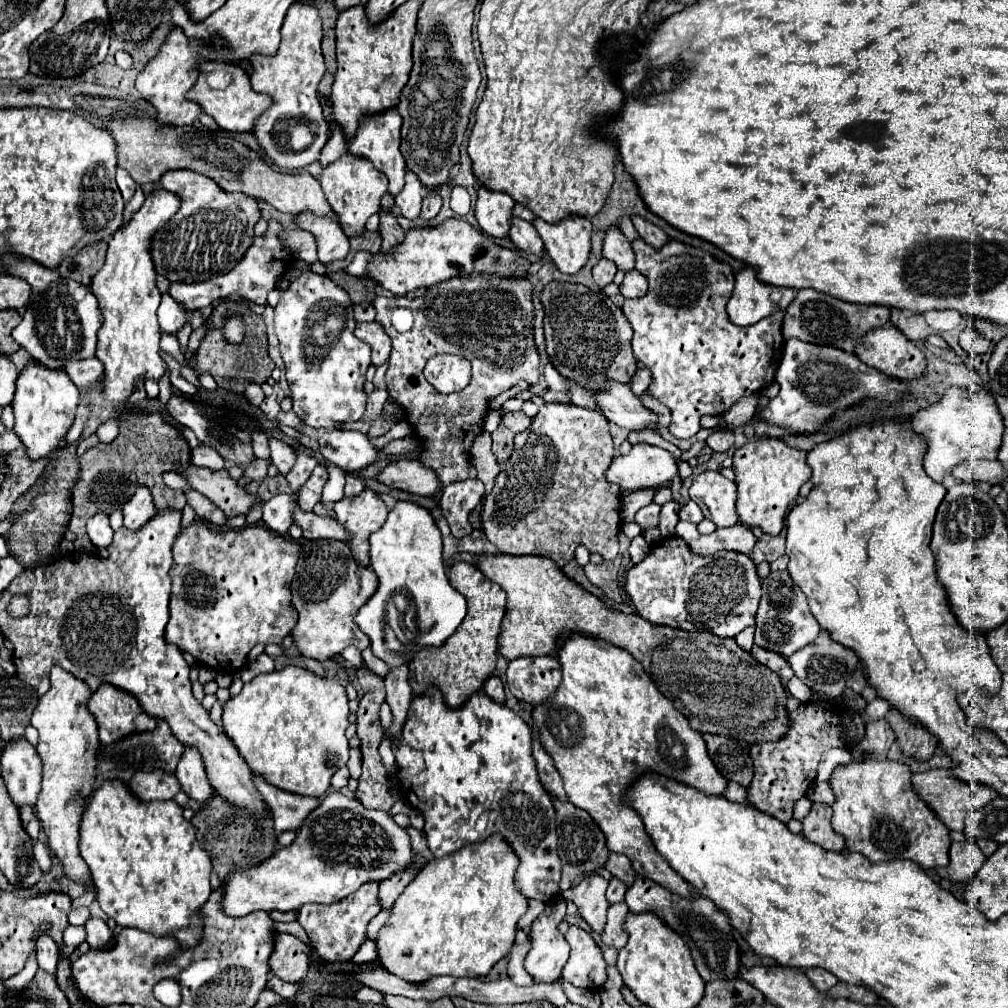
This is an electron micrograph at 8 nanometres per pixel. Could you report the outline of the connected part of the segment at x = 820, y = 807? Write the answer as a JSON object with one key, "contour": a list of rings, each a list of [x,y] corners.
{"contour":[[[814,803],[810,815],[802,821],[804,823],[802,835],[808,841],[820,845],[822,849],[840,853],[840,851],[844,851],[844,837],[834,833],[830,819],[832,819],[832,807],[824,805],[824,803]]]}

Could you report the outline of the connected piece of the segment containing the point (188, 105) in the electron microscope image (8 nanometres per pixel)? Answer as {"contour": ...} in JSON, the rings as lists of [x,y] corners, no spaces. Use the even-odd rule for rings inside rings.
{"contour":[[[176,27],[166,43],[160,49],[160,55],[154,57],[146,69],[136,77],[136,89],[138,93],[150,101],[156,109],[156,121],[160,125],[170,125],[170,127],[182,127],[182,125],[192,125],[202,109],[198,107],[198,103],[188,101],[184,95],[190,91],[190,87],[196,81],[196,65],[202,61],[198,51],[200,51],[200,43],[196,39],[188,39],[184,35],[184,31],[180,27]]]}

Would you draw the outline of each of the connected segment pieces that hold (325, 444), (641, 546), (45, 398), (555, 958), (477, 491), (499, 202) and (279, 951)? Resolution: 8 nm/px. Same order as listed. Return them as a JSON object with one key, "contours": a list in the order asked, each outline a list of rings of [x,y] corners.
{"contours":[[[[330,429],[320,439],[320,453],[346,471],[358,471],[378,459],[378,451],[370,445],[368,435],[358,431]]],[[[642,535],[634,537],[634,539],[632,539],[632,545],[630,545],[630,549],[628,549],[628,553],[630,553],[630,557],[632,557],[632,563],[644,561],[644,557],[648,555],[648,551],[650,551],[650,547],[648,547],[648,543],[644,541]]],[[[30,363],[16,381],[12,401],[14,431],[26,447],[26,455],[36,461],[48,457],[70,431],[78,407],[78,389],[62,369],[48,369],[40,363]]],[[[552,899],[530,929],[532,947],[526,955],[524,969],[536,983],[558,981],[568,961],[570,949],[564,935],[558,931],[558,923],[564,915],[566,903],[562,899]]],[[[480,479],[458,481],[442,491],[440,509],[450,523],[450,531],[454,537],[466,537],[472,533],[468,515],[472,507],[480,503],[482,495],[484,495],[484,485]]],[[[480,187],[474,215],[476,215],[476,221],[486,235],[498,237],[498,239],[508,237],[512,209],[514,209],[514,201],[510,195],[488,191],[488,189]]],[[[278,933],[276,947],[270,957],[270,969],[282,981],[300,983],[302,979],[306,979],[308,953],[310,953],[310,947],[306,951],[306,945],[298,939],[294,939],[294,935]]]]}

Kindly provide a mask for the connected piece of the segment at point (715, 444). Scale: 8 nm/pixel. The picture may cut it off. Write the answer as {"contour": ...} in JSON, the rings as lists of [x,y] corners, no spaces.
{"contour":[[[718,431],[718,433],[710,435],[710,437],[706,439],[706,443],[708,443],[708,447],[710,447],[712,451],[726,453],[728,449],[734,447],[734,433],[722,433],[722,431]]]}

